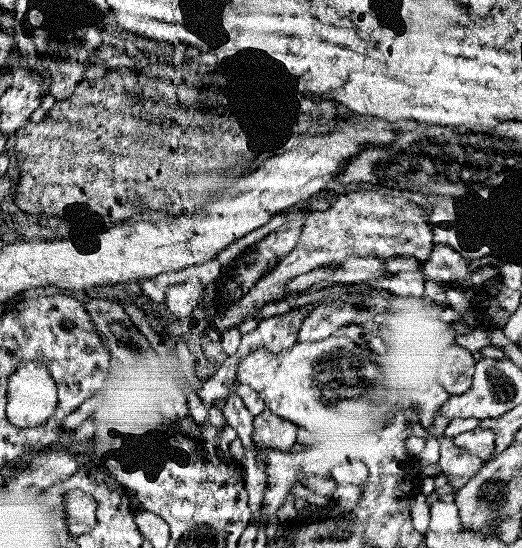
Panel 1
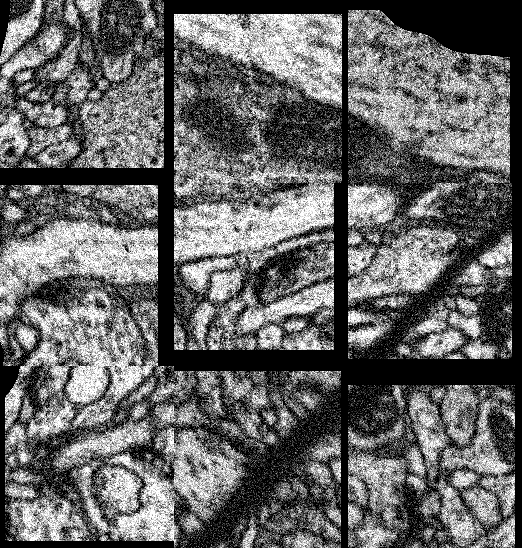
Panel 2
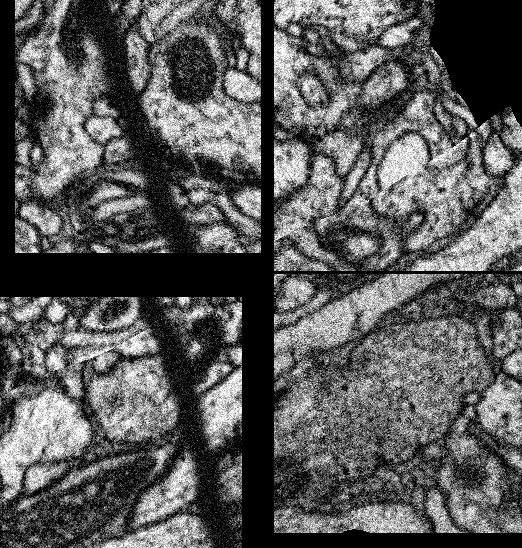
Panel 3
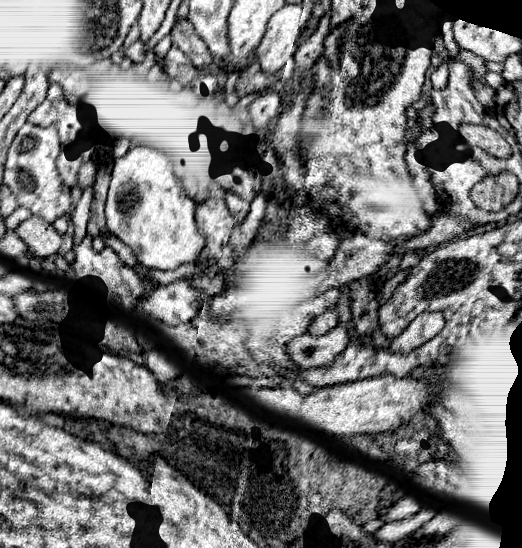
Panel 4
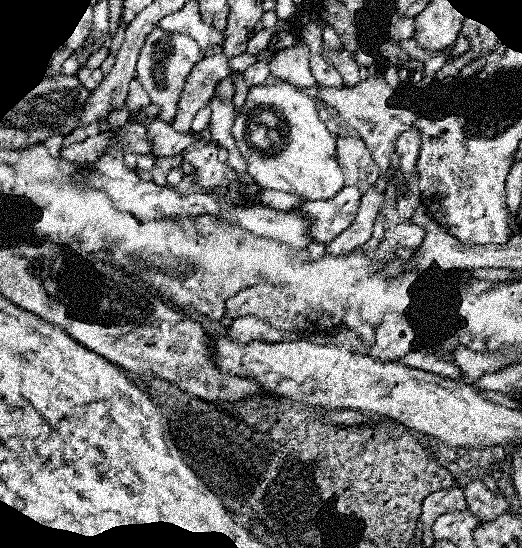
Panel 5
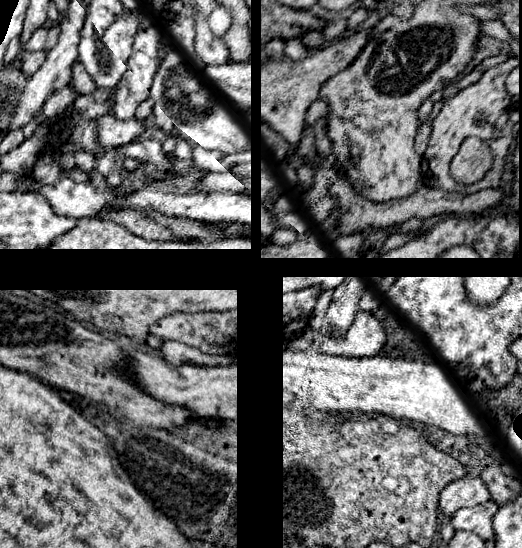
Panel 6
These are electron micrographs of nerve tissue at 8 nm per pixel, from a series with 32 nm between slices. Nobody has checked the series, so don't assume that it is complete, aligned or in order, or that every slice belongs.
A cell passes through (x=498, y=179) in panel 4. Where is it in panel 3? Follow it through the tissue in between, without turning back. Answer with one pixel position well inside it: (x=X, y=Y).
(x=314, y=93)

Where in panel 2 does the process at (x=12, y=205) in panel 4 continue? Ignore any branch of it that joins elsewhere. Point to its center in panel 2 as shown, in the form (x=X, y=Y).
(x=505, y=395)

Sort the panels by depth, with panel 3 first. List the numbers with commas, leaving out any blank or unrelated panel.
3, 1, 2, 6, 5, 4

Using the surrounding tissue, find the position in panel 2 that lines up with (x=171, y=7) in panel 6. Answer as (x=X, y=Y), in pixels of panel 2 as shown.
(x=405, y=520)

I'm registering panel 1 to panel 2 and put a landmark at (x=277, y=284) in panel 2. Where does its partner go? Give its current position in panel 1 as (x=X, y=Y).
(x=227, y=293)

